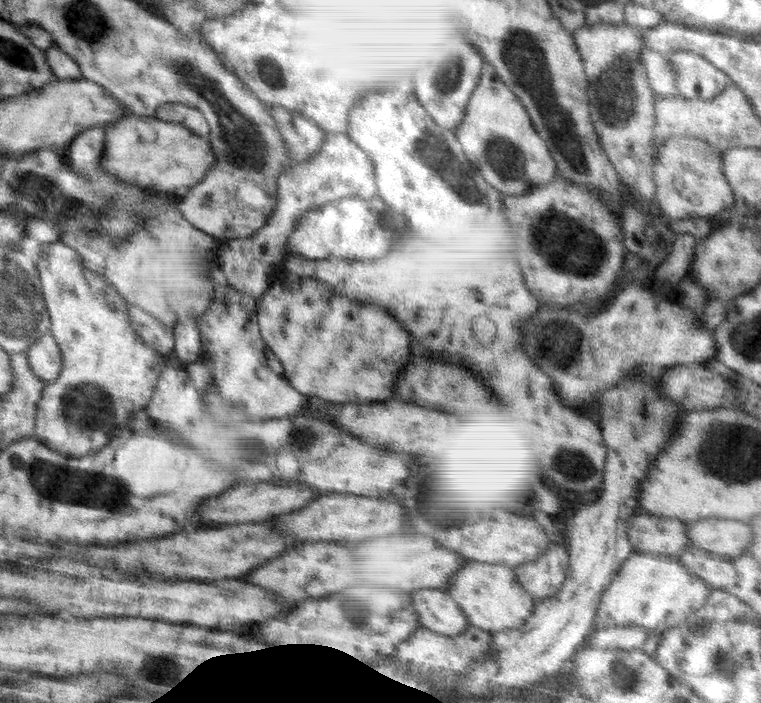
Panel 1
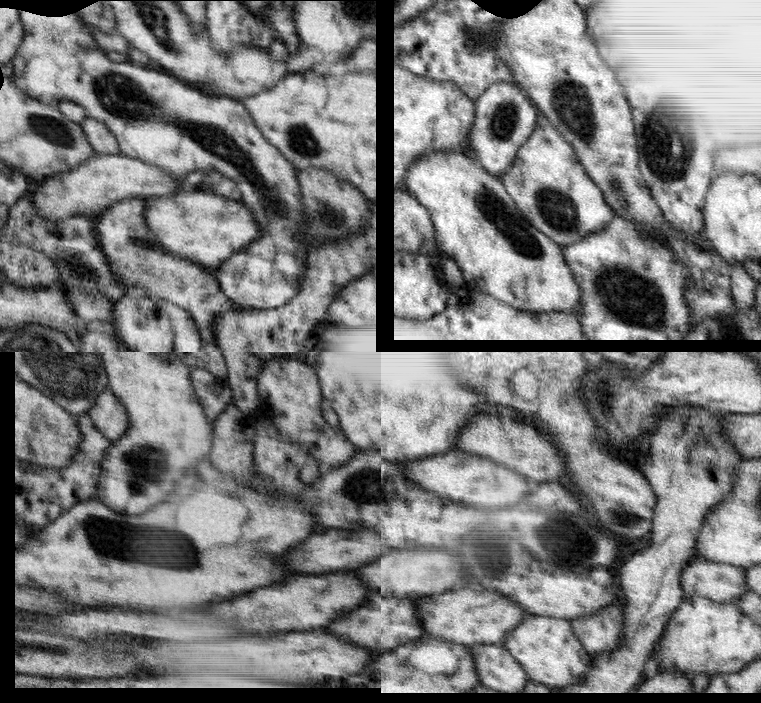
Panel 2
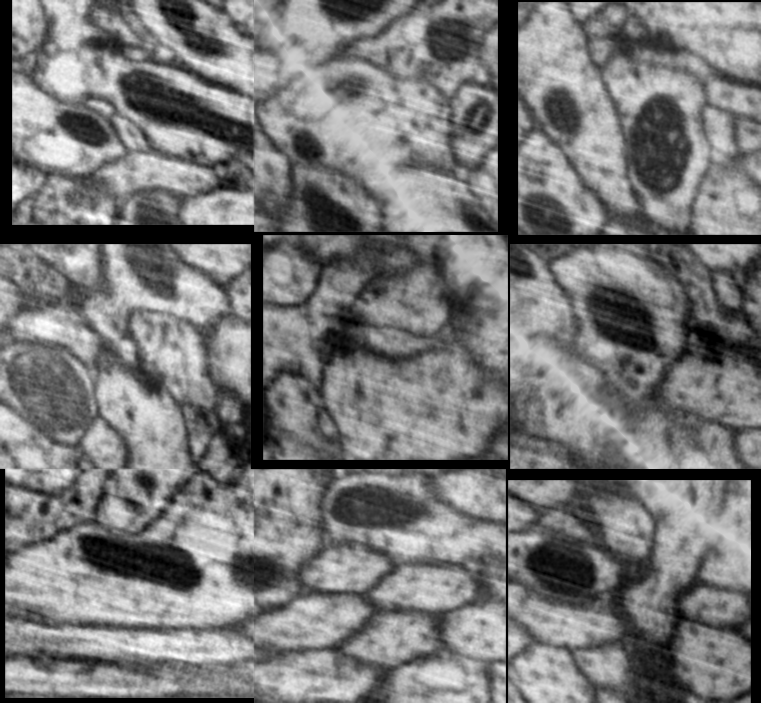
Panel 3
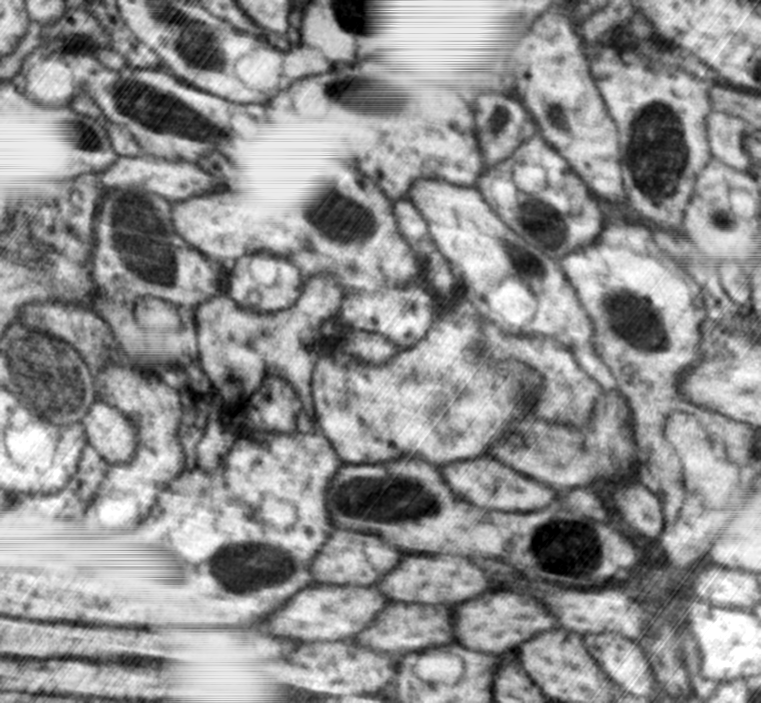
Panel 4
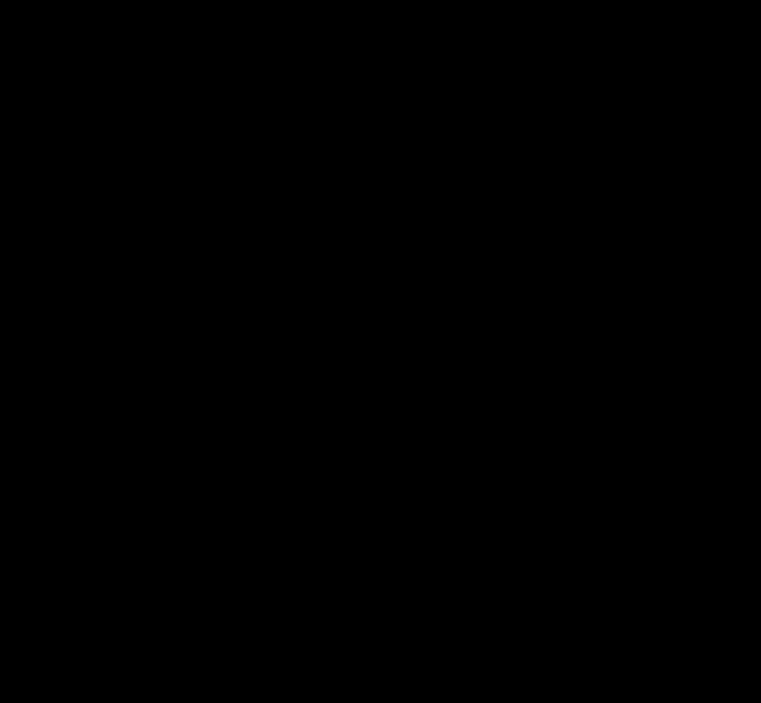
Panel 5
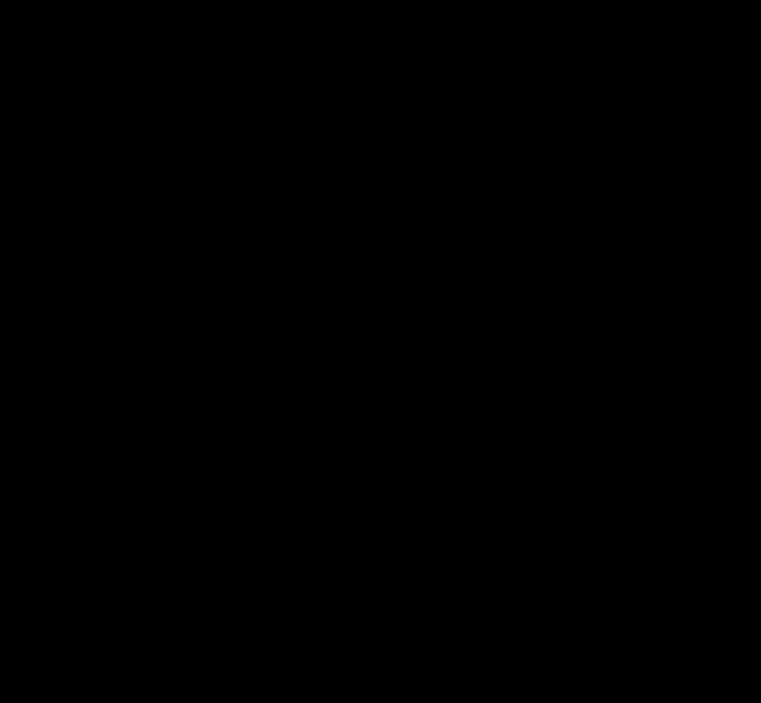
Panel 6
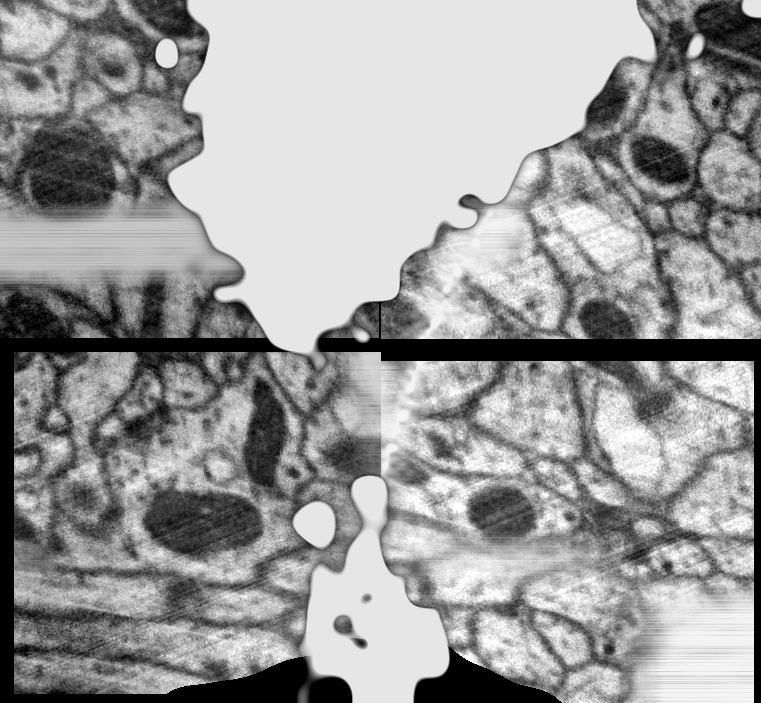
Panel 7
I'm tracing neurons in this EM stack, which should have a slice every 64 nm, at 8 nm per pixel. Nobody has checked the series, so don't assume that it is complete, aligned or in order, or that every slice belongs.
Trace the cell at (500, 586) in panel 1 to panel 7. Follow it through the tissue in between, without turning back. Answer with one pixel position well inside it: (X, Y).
(503, 636)

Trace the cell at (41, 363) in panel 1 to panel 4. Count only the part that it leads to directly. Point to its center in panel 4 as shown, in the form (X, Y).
(107, 430)

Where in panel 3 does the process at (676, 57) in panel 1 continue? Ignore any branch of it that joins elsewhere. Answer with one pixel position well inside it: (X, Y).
(752, 136)

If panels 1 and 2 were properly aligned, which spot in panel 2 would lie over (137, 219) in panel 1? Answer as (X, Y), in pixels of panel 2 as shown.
(172, 291)

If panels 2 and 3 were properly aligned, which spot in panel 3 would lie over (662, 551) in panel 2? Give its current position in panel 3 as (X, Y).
(657, 578)

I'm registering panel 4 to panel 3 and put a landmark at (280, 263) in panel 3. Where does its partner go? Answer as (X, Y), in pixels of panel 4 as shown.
(265, 266)

